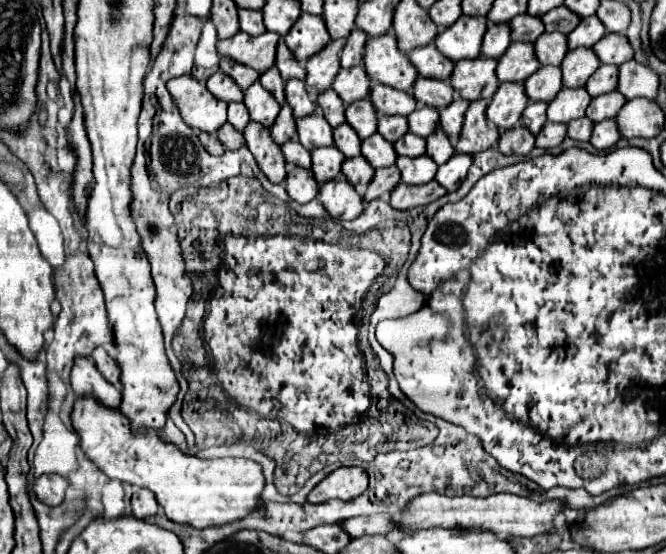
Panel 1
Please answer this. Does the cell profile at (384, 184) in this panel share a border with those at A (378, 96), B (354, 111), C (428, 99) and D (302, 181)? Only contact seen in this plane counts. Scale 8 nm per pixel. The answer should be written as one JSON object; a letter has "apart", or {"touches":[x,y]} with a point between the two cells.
{"A":"apart","B":"apart","C":"apart","D":"apart"}

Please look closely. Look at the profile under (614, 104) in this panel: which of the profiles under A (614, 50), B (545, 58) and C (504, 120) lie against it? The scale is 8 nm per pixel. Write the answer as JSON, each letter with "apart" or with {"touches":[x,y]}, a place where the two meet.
{"A":"apart","B":"apart","C":"apart"}

